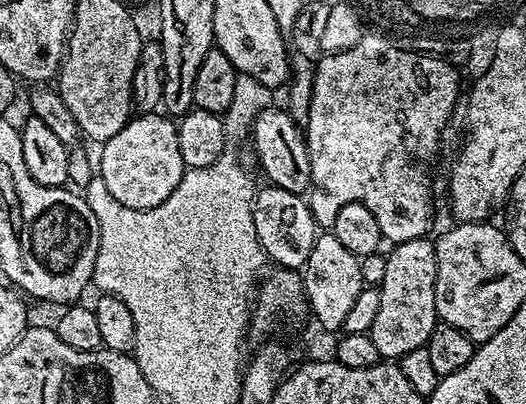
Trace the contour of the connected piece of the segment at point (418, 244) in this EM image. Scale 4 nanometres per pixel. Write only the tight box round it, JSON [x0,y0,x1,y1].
[371,237,436,361]

